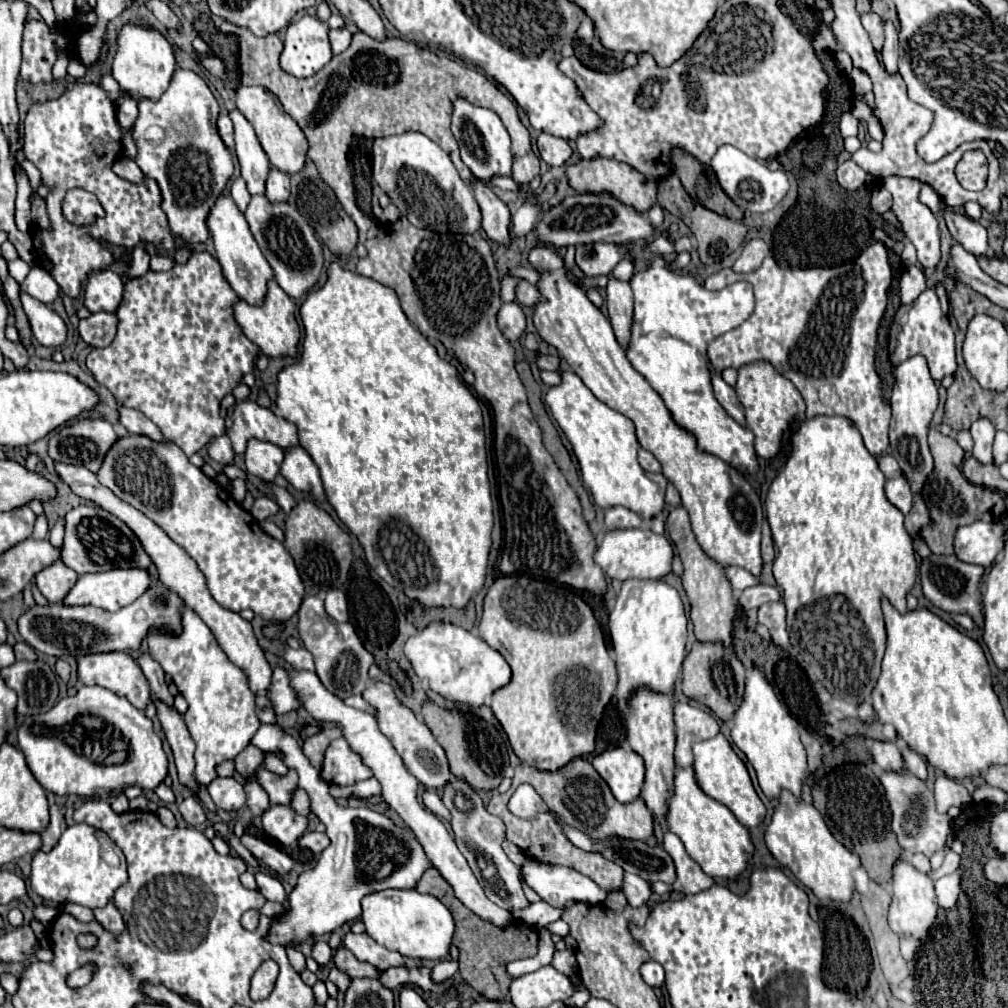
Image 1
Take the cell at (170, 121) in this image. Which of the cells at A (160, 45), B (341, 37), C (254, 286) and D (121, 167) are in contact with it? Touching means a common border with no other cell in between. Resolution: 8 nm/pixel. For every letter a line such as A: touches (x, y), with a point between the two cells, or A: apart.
A: touches (163, 93)
B: apart
C: touches (208, 214)
D: touches (139, 167)

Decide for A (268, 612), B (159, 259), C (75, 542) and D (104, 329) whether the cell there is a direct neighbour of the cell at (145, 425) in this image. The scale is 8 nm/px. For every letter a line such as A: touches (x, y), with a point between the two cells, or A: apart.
A: touches (149, 438)
B: apart
C: apart
D: apart

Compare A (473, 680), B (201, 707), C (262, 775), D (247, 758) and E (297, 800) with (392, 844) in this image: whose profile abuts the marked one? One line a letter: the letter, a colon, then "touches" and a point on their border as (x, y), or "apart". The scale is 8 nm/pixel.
A: apart
B: touches (255, 733)
C: touches (296, 773)
D: touches (258, 747)
E: touches (307, 794)

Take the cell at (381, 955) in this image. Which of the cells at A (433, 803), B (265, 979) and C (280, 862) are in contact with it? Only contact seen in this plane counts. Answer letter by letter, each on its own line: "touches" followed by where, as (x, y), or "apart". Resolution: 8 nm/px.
A: apart
B: apart
C: apart

